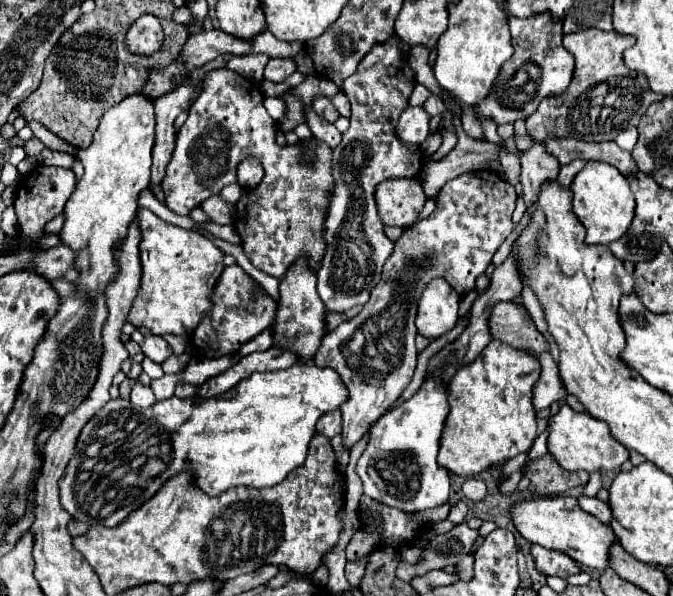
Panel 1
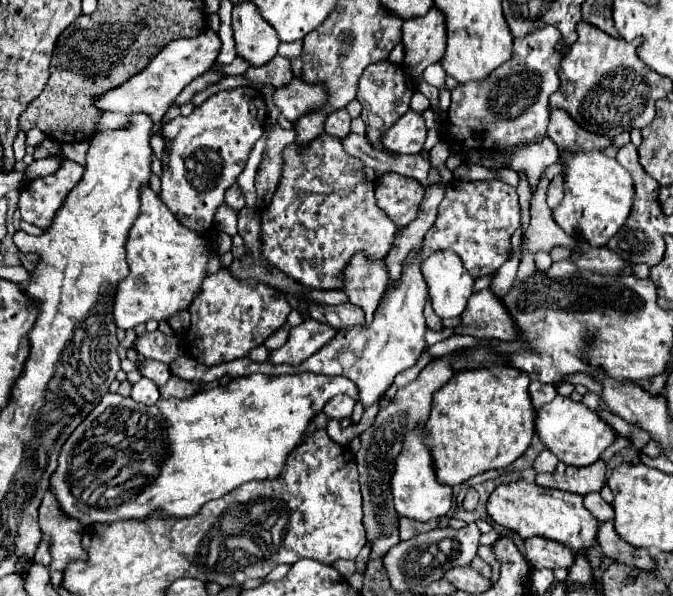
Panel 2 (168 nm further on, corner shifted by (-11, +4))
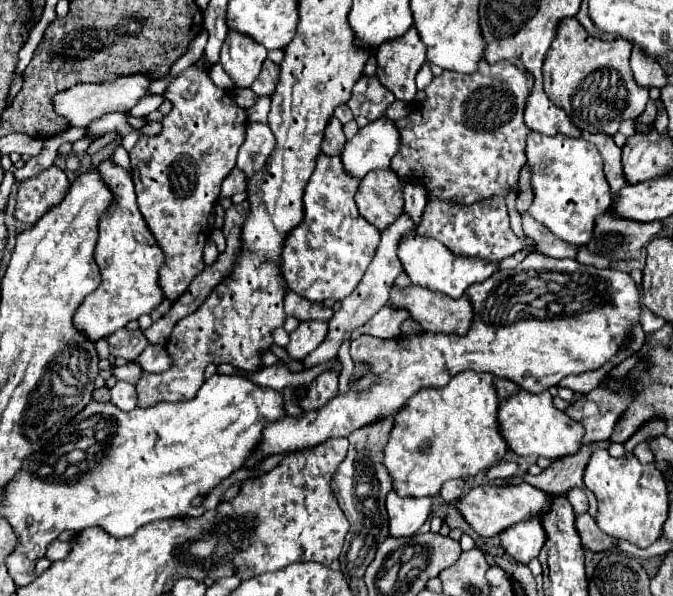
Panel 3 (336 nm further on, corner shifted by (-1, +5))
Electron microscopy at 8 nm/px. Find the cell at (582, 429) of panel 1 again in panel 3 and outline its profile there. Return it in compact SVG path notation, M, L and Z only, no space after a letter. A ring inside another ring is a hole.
M525 390L501 402L501 432L505 434L505 438L509 438L509 448L515 454L543 456L549 460L557 460L579 452L585 436L583 424L573 420L567 412L559 410L553 404L553 398L549 392L529 394Z

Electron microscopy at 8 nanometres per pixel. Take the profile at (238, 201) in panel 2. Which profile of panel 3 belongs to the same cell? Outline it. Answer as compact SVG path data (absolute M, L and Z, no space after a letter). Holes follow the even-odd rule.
M235 170L223 180L223 186L221 186L221 198L231 198L233 194L237 192L245 192L247 188L247 182L245 182L245 174L241 174L241 170Z

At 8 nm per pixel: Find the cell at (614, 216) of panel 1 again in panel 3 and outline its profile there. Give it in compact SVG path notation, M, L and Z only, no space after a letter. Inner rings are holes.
M529 132L525 152L527 162L533 168L531 188L535 192L529 214L557 238L573 246L587 246L593 238L595 216L601 216L611 208L611 192L597 146L583 138L569 138L563 134L541 136Z

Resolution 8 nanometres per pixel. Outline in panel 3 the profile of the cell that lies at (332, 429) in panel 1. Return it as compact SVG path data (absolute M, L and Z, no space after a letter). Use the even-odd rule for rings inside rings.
M327 370L309 384L309 398L305 398L305 402L299 402L299 406L305 412L313 412L323 408L335 396L337 396L337 374L333 370Z

